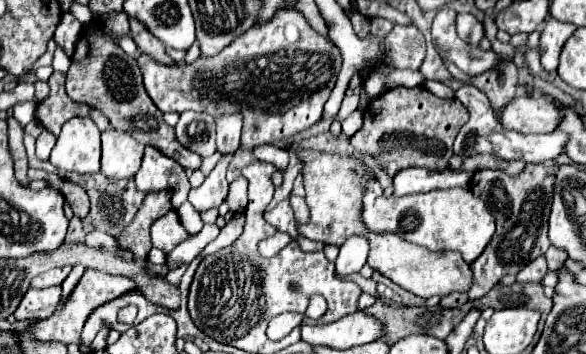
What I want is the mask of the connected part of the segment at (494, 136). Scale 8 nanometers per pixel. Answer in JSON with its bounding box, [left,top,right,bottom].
[454,84,566,162]

